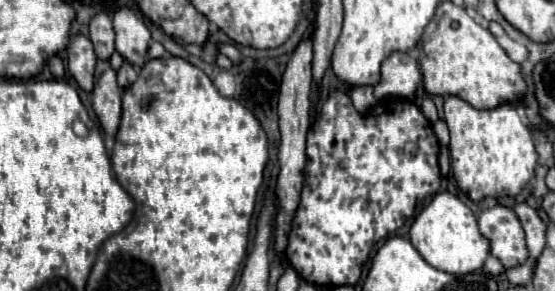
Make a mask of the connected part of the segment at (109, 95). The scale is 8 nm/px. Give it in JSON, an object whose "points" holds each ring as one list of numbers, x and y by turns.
{"points":[[99,61,95,71,95,89,93,89,93,111,98,124,109,137,115,137,121,117,121,89,117,87,115,71,109,61]]}

